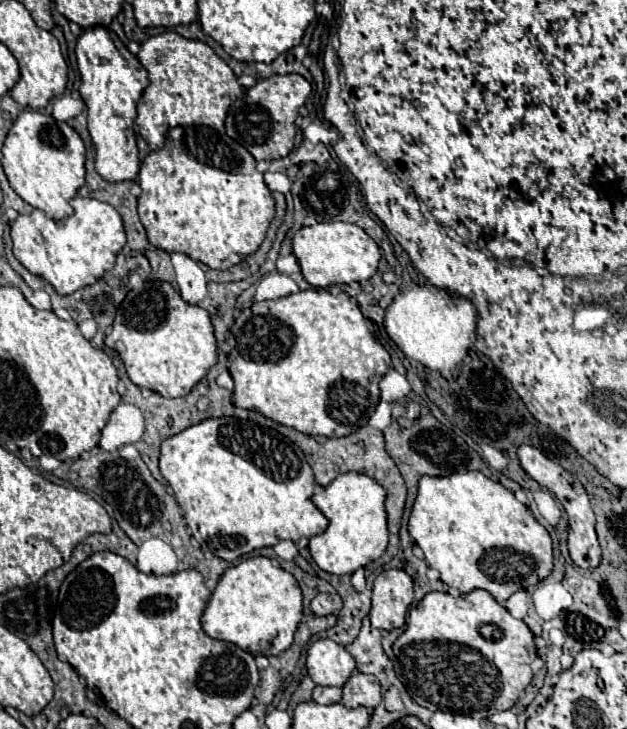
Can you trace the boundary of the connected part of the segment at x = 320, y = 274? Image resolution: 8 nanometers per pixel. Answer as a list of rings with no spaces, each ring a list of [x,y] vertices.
[[[321,222],[315,226],[303,226],[293,236],[293,254],[299,260],[305,280],[315,288],[369,280],[377,272],[381,260],[375,240],[359,226],[347,222]]]

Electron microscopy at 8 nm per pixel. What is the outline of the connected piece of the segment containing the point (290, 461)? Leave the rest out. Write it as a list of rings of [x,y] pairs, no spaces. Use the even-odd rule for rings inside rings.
[[[213,418],[189,426],[161,444],[159,468],[169,482],[177,504],[185,512],[185,522],[191,528],[193,538],[203,550],[223,560],[233,562],[263,546],[275,546],[281,540],[297,542],[303,536],[317,536],[327,528],[327,518],[311,502],[315,478],[301,448],[281,432],[251,420]]]

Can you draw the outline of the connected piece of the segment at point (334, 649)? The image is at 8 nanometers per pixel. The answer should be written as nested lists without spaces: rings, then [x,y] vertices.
[[[317,640],[307,652],[307,672],[319,686],[343,686],[355,670],[353,656],[331,640]]]

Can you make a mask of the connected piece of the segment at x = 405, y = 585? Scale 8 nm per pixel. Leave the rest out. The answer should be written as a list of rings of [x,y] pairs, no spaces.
[[[385,570],[373,584],[371,626],[393,630],[405,624],[405,614],[413,602],[413,578],[403,570]]]

